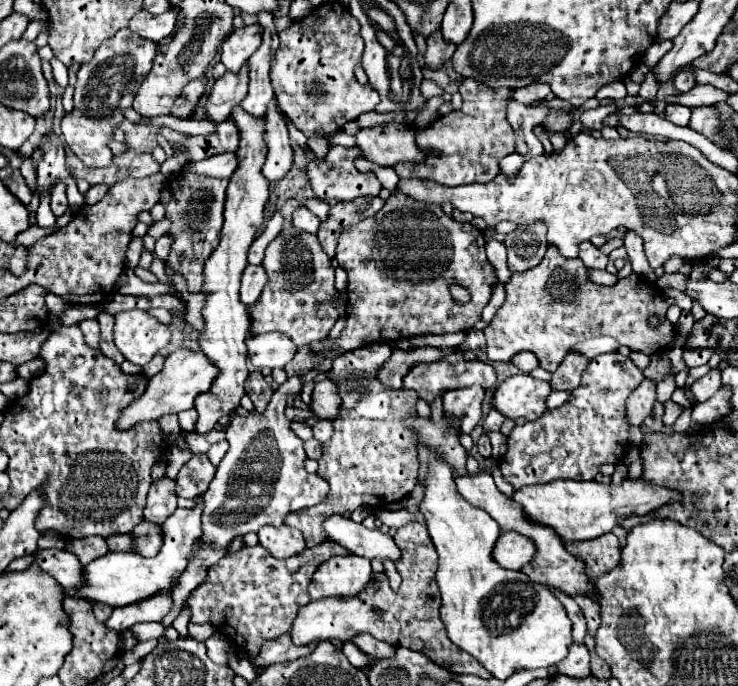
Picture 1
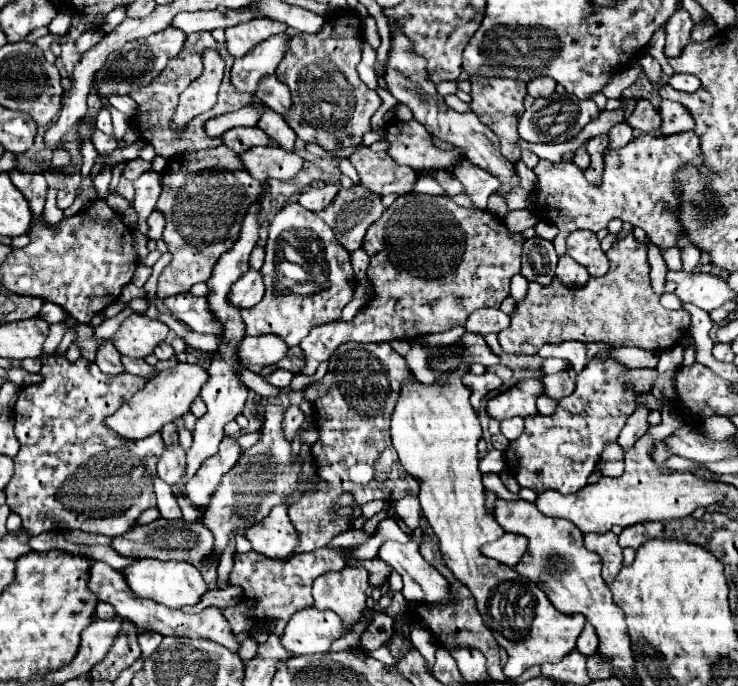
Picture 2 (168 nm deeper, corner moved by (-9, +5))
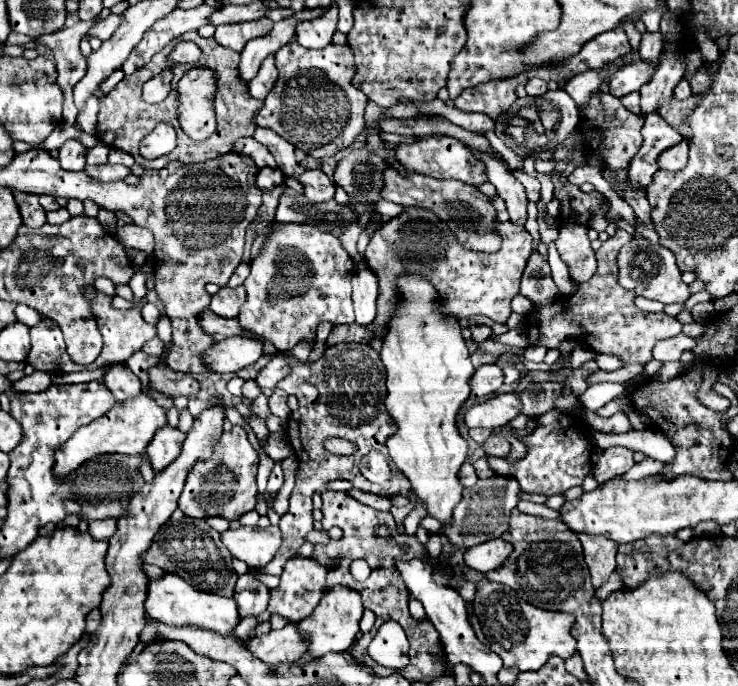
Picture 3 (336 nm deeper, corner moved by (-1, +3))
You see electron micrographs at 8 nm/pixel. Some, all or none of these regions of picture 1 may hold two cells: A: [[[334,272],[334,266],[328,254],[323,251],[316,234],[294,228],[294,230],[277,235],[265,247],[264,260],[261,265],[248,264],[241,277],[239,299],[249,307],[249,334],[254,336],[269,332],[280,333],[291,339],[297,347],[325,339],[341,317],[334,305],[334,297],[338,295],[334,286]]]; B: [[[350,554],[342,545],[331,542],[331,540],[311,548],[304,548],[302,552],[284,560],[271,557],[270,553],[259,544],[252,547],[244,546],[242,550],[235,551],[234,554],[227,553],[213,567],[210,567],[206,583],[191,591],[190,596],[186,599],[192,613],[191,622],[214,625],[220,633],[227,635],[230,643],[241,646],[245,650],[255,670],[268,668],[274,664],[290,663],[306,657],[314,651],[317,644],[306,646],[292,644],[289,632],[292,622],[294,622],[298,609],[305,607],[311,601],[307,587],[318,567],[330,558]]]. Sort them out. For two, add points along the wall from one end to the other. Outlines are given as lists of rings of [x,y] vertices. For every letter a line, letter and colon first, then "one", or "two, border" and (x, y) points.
A: two, border (261, 265), (265, 271), (266, 282), (257, 300), (249, 307)
B: two, border (288, 632), (266, 640), (260, 646), (257, 655), (251, 660)

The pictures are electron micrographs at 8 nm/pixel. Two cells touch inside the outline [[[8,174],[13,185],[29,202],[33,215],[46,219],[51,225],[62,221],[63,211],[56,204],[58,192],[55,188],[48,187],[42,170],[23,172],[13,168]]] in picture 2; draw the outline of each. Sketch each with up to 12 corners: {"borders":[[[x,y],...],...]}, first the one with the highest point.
{"borders":[[[42,170],[8,174],[29,202],[43,218],[48,183]],[[47,187],[43,218],[59,224],[63,211],[56,204],[55,188]]]}

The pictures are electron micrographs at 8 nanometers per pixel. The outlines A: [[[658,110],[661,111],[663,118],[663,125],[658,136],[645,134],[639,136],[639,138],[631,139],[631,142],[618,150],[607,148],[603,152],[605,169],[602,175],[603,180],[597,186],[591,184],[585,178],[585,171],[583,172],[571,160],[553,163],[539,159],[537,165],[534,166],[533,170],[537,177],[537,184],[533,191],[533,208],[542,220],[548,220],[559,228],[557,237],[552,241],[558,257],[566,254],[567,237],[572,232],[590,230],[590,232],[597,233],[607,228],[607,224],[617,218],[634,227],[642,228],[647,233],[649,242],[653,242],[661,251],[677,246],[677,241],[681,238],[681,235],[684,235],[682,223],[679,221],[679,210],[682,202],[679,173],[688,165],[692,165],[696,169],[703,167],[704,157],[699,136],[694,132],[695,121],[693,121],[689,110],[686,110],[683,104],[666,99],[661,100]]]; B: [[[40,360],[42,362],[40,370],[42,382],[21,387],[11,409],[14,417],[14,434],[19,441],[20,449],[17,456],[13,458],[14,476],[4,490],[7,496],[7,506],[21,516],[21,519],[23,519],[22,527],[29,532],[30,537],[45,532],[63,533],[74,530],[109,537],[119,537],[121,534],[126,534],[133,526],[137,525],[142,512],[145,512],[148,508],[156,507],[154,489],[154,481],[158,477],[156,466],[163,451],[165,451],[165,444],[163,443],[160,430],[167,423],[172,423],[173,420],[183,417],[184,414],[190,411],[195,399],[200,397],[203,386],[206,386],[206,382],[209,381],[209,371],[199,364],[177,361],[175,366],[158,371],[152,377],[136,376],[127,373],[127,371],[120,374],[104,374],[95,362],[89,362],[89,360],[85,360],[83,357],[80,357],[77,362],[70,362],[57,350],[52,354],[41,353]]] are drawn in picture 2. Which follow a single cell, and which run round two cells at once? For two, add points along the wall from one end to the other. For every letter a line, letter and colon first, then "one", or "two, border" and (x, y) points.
A: two, border (693, 131), (684, 130), (669, 134), (659, 134)
B: two, border (150, 377), (105, 422), (127, 439), (139, 439), (155, 431), (159, 432)

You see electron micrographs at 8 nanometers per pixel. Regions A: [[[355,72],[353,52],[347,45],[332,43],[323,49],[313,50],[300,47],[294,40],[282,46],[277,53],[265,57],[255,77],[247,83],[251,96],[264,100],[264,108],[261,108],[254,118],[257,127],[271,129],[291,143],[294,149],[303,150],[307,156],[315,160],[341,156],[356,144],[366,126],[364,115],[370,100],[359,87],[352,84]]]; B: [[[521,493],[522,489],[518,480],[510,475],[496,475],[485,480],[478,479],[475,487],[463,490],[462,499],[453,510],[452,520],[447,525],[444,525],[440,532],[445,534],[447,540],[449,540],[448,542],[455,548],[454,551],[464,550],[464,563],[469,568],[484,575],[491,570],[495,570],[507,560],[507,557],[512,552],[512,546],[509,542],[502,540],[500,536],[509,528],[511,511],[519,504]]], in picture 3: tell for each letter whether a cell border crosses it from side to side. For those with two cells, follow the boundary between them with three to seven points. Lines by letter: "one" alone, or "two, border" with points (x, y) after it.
A: two, border (274, 53), (277, 76), (264, 100)
B: two, border (500, 537), (476, 543), (464, 550)

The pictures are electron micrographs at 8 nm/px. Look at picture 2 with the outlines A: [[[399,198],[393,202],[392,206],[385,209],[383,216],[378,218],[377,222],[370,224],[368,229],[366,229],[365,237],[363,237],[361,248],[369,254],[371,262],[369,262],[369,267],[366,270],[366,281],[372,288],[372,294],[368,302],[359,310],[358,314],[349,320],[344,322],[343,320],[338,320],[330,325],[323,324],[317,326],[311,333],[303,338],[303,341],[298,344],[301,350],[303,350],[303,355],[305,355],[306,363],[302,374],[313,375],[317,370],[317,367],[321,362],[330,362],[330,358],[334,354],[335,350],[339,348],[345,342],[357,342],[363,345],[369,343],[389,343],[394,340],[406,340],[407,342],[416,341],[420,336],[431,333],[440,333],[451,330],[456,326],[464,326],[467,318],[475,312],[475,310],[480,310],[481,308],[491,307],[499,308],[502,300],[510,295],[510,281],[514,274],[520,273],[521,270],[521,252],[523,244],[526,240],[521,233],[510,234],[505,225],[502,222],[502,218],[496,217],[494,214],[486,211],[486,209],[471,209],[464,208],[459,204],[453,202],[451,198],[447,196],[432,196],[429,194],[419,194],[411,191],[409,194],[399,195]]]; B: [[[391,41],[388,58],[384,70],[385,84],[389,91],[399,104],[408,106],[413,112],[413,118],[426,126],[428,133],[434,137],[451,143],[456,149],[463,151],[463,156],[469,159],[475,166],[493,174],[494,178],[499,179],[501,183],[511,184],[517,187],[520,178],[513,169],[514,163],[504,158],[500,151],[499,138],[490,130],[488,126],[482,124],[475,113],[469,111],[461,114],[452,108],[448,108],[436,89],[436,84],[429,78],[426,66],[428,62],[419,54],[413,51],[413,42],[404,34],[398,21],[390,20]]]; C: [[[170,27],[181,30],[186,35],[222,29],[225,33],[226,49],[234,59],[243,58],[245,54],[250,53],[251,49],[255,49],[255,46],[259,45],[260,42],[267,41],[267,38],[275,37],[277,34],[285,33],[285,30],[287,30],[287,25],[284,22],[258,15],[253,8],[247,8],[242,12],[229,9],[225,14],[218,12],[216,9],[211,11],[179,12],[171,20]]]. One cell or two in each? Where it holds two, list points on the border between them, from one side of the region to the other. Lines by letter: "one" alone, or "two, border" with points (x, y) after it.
A: one
B: one
C: two, border (255, 13), (250, 19), (231, 25), (224, 30)

